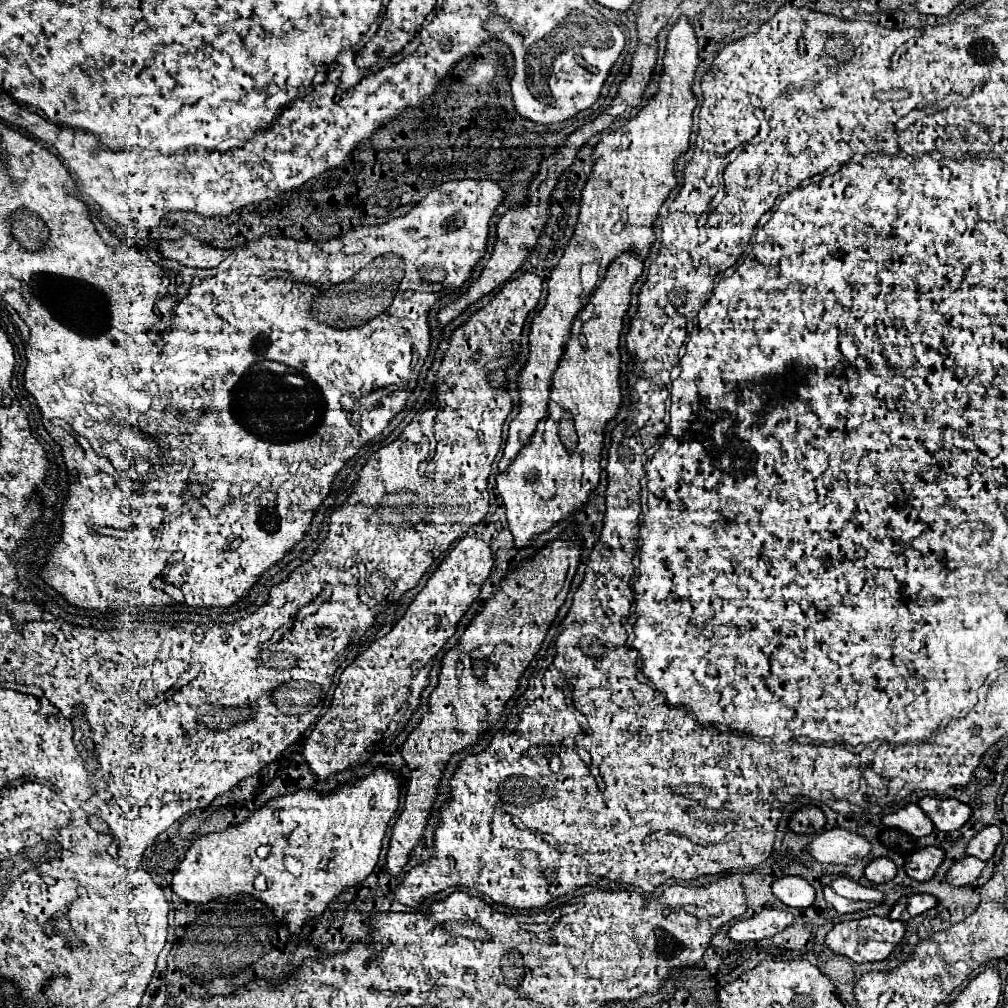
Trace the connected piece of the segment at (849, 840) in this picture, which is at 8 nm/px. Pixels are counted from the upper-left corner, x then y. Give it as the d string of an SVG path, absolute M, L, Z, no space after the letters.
M843 828L823 830L809 844L809 852L819 862L831 864L855 864L871 852L871 844L867 838L855 832L847 832Z

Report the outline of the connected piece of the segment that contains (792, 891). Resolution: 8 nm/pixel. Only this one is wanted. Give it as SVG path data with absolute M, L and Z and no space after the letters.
M785 876L773 882L773 894L791 908L811 908L815 904L813 886L797 876Z

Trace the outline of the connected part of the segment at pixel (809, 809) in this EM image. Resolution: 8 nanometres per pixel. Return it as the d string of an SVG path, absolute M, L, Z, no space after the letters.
M805 806L797 810L789 822L789 828L797 834L815 834L825 826L825 816L817 806Z

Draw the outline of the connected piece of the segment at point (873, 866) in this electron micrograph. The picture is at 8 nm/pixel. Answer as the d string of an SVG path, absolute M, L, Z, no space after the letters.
M875 858L867 868L865 868L865 878L871 880L873 884L883 884L893 880L897 874L897 868L893 860L889 858Z

